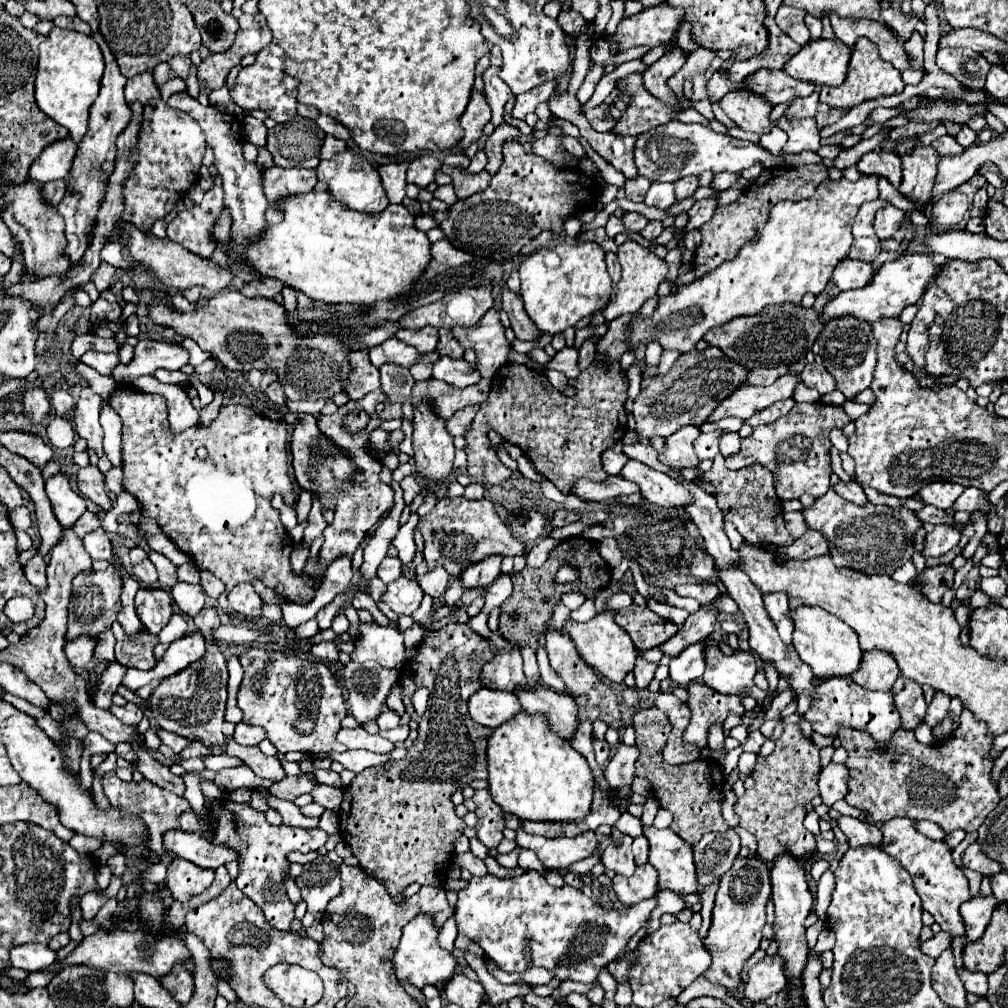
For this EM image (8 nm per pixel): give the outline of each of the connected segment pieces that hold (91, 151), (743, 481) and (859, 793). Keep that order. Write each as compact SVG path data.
M93 33L93 39L97 41L97 45L103 51L105 73L103 73L103 79L101 79L99 97L97 97L97 101L91 109L89 131L83 135L83 139L79 141L79 147L77 147L77 155L75 155L75 161L73 161L73 167L71 167L71 173L69 173L69 181L67 181L67 193L57 207L59 213L65 219L67 245L63 249L63 255L69 259L71 265L77 265L83 259L83 253L89 247L89 233L93 231L97 211L101 207L101 201L105 199L105 189L107 189L109 175L113 173L113 167L115 167L115 157L117 157L115 139L127 127L127 121L131 119L131 109L129 109L129 105L125 103L125 97L123 97L123 89L125 89L127 79L119 73L119 67L115 65L115 57L107 49L107 43L103 41L103 35Z
M717 455L713 459L713 467L703 473L703 481L709 481L711 485L719 487L719 509L723 511L725 519L737 527L745 541L749 541L751 545L771 543L777 547L793 543L793 537L787 533L783 525L781 501L775 497L775 481L769 469L765 469L763 465L749 465L739 471L729 471L725 467L723 457Z
M963 709L961 715L961 727L955 731L955 739L949 743L939 743L939 745L921 745L917 743L913 731L899 729L891 741L891 745L885 749L885 753L875 753L871 737L867 733L859 733L855 729L841 729L839 731L839 741L841 747L847 749L847 761L845 767L849 769L849 791L845 795L845 801L851 807L857 807L861 811L867 811L873 823L885 823L887 819L893 817L909 817L915 821L929 819L945 833L953 829L963 829L963 831L977 831L985 817L997 807L999 803L999 793L995 783L991 783L991 767L993 761L989 759L989 749L993 739L983 733L983 725Z

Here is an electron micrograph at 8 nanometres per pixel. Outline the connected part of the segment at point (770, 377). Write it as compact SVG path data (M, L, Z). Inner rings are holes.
M753 369L747 377L747 385L769 386L779 379L779 371L777 369Z

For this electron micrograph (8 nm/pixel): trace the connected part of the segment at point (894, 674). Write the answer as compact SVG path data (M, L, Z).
M873 649L865 651L861 657L859 669L851 675L851 679L869 691L891 691L895 679L899 677L899 667L889 651Z

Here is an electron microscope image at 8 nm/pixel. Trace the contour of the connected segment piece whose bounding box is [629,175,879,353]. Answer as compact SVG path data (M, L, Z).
M861 175L861 179L855 183L847 181L845 177L837 179L837 181L825 179L815 189L813 197L803 199L803 201L777 203L771 209L767 225L755 235L753 241L743 245L743 249L737 253L737 257L733 261L721 263L717 269L707 273L703 279L693 281L691 285L679 287L677 293L673 293L673 295L659 297L659 305L651 319L643 319L639 315L635 321L631 321L631 335L629 335L631 351L635 351L635 347L639 343L647 345L649 341L659 341L663 349L675 349L679 353L689 353L695 349L697 341L701 341L703 335L715 325L723 325L739 315L755 315L763 307L775 305L775 303L789 301L789 303L799 305L805 293L819 295L825 289L827 281L831 279L837 263L841 263L849 253L849 247L853 241L851 225L853 225L853 219L855 219L859 207L863 203L879 197L877 181L879 181L879 175Z

